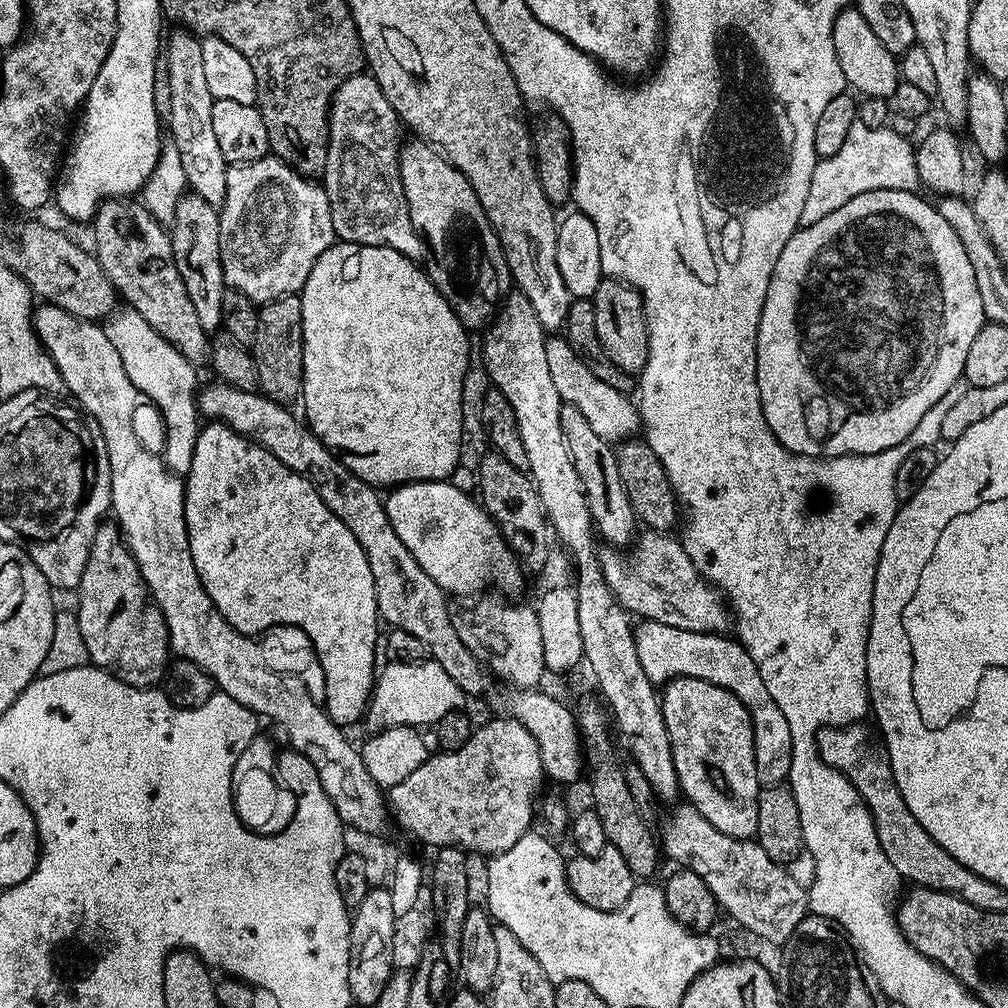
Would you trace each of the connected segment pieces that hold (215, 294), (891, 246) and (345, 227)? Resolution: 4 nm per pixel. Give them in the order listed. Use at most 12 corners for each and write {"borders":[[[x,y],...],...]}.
{"borders":[[[189,191],[170,226],[182,286],[212,334],[226,291],[220,213]],[[935,203],[782,246],[756,335],[791,452],[898,446],[985,322]],[[371,74],[328,108],[322,183],[343,243],[426,245],[402,190],[400,117]]]}

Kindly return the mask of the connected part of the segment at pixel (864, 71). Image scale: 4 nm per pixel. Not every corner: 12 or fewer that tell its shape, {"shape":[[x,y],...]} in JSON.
{"shape":[[855,6],[834,22],[845,85],[892,98],[902,81],[892,56]]}

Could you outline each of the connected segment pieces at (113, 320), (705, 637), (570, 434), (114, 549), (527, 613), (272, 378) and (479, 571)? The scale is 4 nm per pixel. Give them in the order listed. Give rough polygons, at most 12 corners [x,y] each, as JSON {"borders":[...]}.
{"borders":[[[140,314],[104,326],[159,408],[162,459],[186,476],[199,436],[197,367]],[[641,619],[654,685],[708,680],[745,704],[754,736],[790,736],[739,639]],[[578,406],[560,421],[595,531],[631,545],[638,521],[613,445]],[[96,531],[74,613],[89,661],[135,688],[168,627],[124,533]],[[481,595],[450,611],[497,681],[546,676],[537,609]],[[299,295],[259,309],[258,388],[285,406],[304,386]],[[448,480],[383,497],[445,594],[520,592],[525,569],[483,504]]]}

